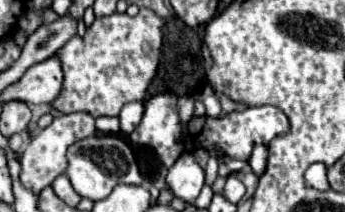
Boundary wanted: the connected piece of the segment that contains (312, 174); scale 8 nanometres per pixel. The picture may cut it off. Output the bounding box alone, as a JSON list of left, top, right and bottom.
[305,163,327,189]

